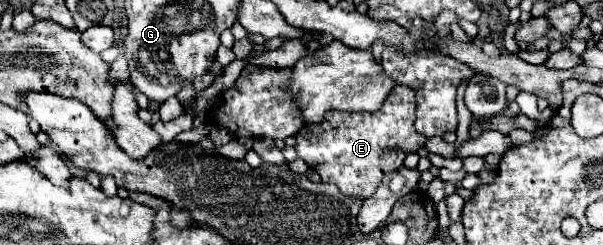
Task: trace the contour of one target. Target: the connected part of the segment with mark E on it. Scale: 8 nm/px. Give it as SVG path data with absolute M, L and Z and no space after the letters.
M398 84L378 112L330 112L324 116L322 124L304 126L296 134L296 152L310 168L314 168L320 174L322 182L336 184L344 196L356 196L360 200L366 200L376 192L384 174L398 170L403 165L406 154L418 152L424 146L426 138L422 138L422 134L418 136L414 128L415 113L414 90L410 86Z

